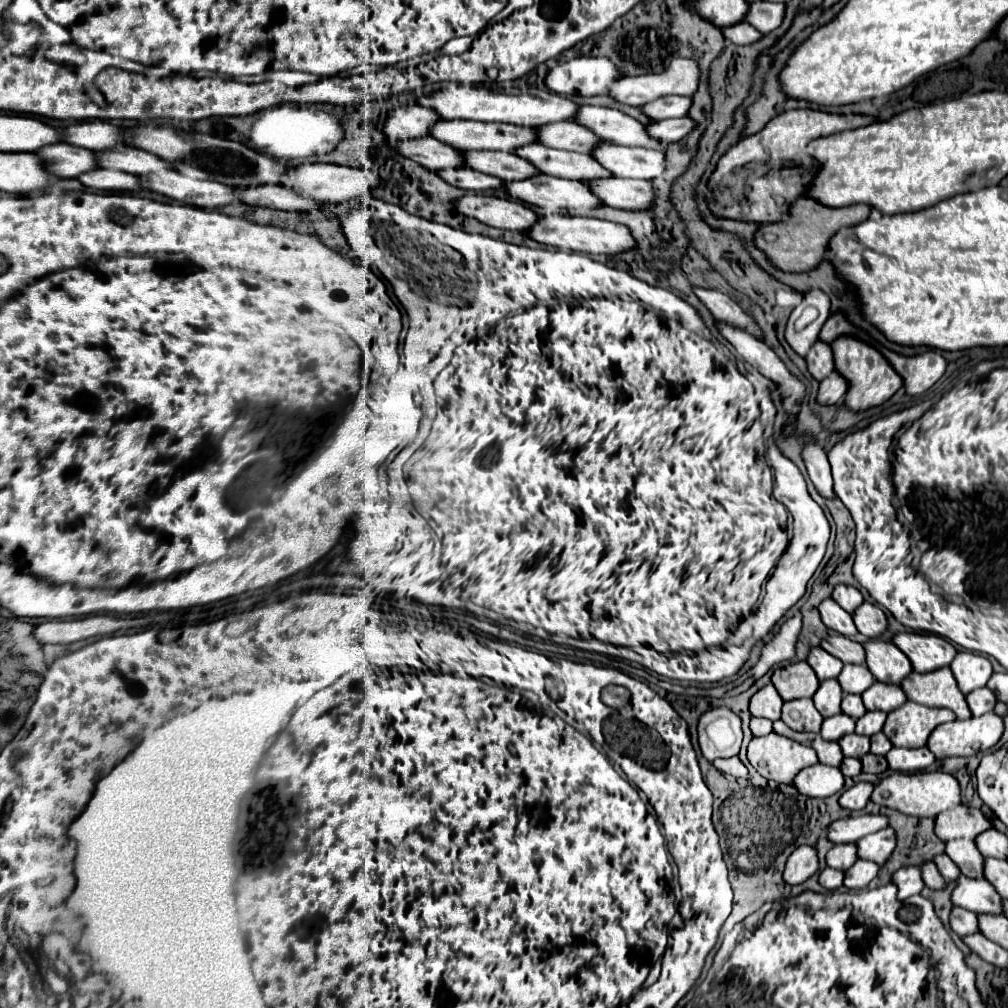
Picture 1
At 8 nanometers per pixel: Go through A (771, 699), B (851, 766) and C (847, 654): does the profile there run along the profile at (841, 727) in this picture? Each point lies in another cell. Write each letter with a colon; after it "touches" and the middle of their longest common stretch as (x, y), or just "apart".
A: apart
B: apart
C: apart

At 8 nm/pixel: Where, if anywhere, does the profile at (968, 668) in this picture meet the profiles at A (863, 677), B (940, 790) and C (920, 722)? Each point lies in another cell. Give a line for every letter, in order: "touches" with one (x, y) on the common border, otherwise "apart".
A: apart
B: apart
C: apart

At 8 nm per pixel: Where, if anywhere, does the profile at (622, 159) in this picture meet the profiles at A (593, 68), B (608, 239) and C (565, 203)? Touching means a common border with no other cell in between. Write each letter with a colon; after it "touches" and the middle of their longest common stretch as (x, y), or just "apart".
A: apart
B: apart
C: apart

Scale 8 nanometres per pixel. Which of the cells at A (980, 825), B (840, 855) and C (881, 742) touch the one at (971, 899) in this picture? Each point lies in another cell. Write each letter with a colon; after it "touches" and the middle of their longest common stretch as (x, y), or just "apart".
A: apart
B: apart
C: apart

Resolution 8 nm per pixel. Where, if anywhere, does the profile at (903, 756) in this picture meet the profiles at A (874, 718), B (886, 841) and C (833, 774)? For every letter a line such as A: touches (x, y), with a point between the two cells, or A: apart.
A: apart
B: apart
C: apart

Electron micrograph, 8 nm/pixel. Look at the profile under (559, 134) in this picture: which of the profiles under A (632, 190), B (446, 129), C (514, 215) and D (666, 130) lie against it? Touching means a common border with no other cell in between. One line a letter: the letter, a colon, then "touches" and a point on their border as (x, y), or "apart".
A: apart
B: touches (536, 134)
C: apart
D: apart

